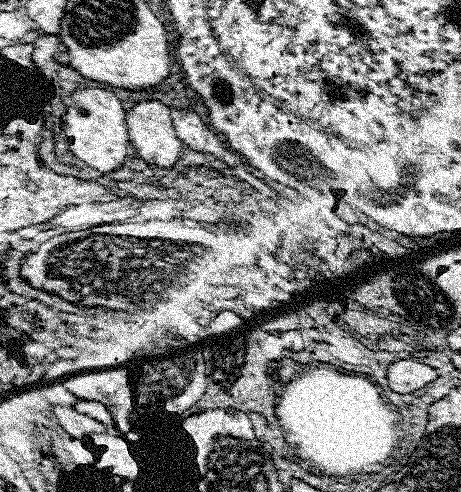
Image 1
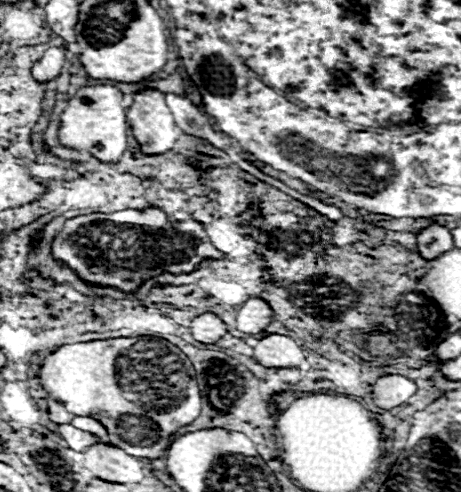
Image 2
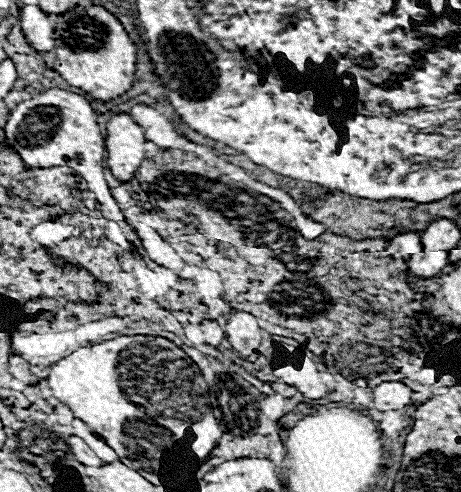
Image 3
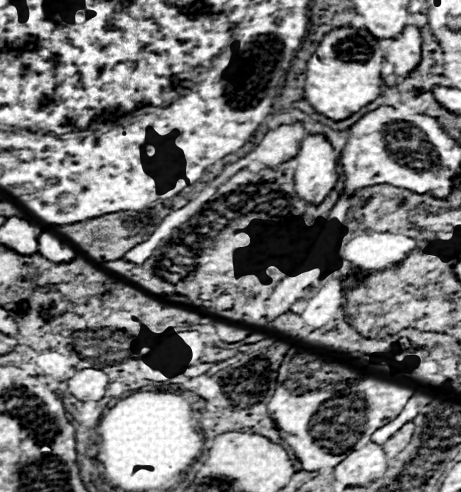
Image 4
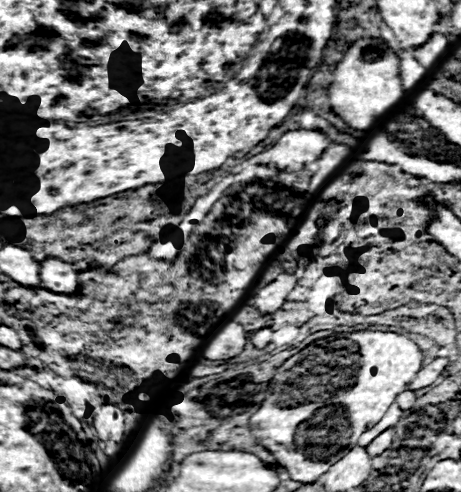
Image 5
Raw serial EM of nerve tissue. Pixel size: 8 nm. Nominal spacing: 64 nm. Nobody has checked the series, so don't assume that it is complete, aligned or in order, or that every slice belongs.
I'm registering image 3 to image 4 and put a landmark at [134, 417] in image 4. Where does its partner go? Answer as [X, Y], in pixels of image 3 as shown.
[343, 435]

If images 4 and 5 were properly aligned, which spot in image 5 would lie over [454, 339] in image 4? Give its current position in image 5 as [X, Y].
[453, 306]

